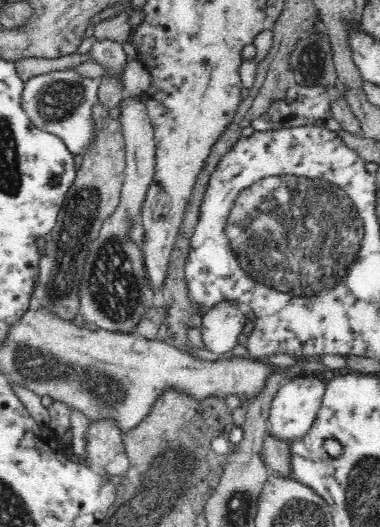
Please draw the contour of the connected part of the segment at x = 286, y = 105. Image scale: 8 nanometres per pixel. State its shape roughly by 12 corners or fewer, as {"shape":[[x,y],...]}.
{"shape":[[297,84],[251,121],[258,132],[315,126],[341,132],[330,102],[342,85]]}

